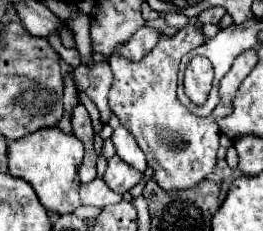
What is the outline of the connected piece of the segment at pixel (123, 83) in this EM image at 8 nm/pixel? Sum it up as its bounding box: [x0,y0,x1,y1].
[108,25,220,191]

